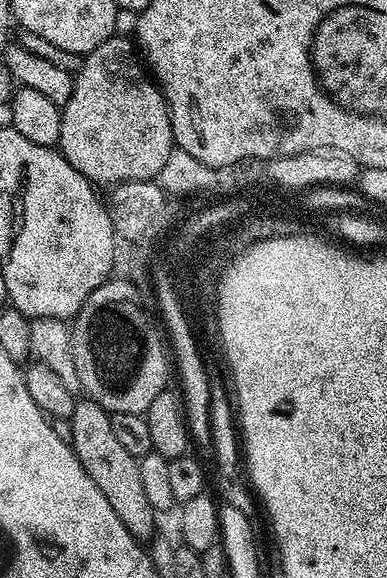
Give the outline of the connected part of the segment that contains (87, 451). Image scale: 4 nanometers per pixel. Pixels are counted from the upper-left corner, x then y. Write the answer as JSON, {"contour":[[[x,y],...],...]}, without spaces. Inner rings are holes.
{"contour":[[[82,398],[77,401],[69,420],[72,426],[70,447],[73,448],[80,466],[84,466],[88,478],[92,478],[96,486],[100,486],[100,494],[108,498],[108,506],[116,510],[116,518],[124,522],[128,534],[135,536],[139,542],[149,541],[155,535],[153,532],[156,513],[148,502],[148,497],[144,495],[139,457],[128,454],[126,447],[120,443],[120,438],[116,438],[111,413],[101,408],[95,400]]]}

